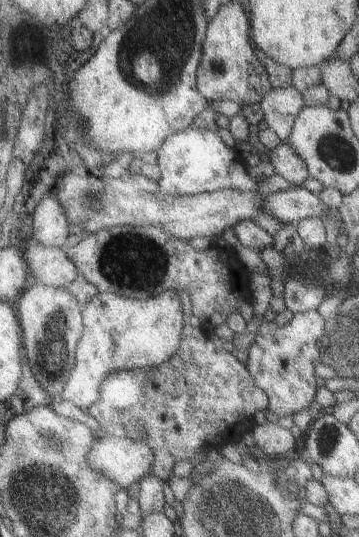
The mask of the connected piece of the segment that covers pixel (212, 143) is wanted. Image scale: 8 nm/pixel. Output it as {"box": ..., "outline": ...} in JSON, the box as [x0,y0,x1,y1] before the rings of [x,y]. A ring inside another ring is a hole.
{"box":[155,124,258,195],"outline":[[[190,124],[186,129],[168,135],[155,152],[160,171],[157,184],[159,192],[164,195],[196,195],[217,189],[257,191],[258,183],[246,173],[242,156],[234,147],[226,147],[216,130],[196,129]]]}

